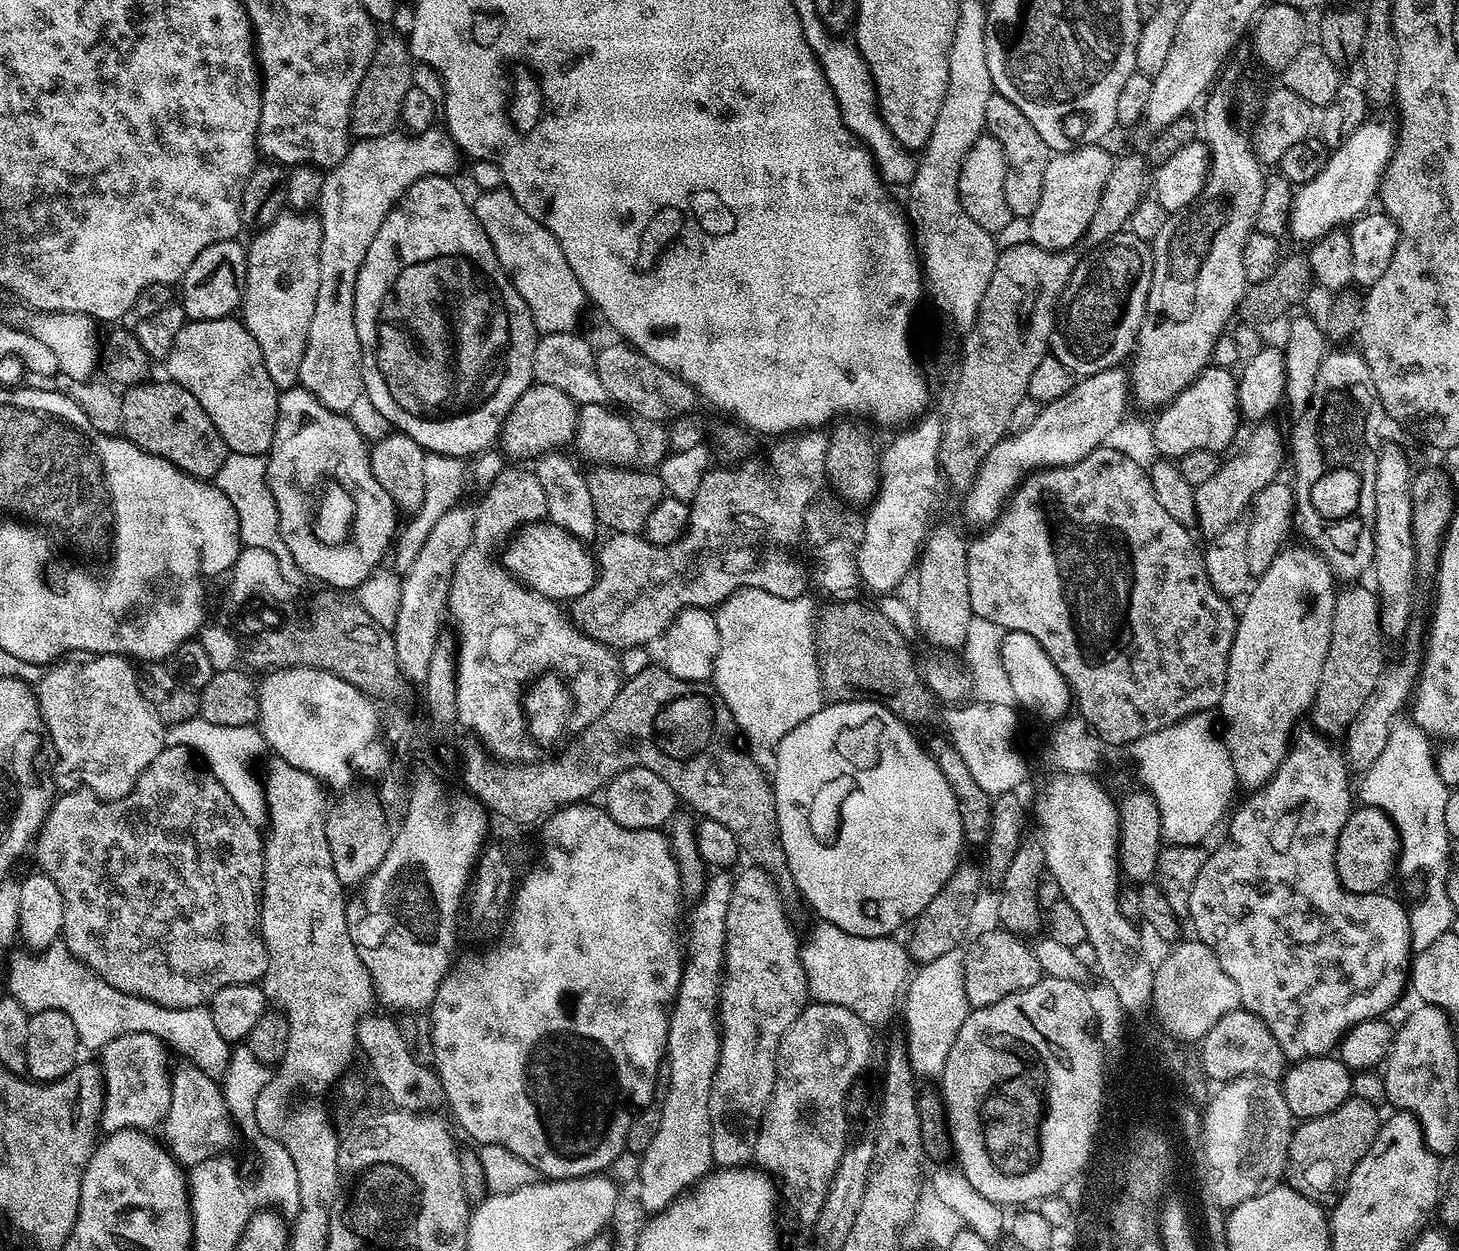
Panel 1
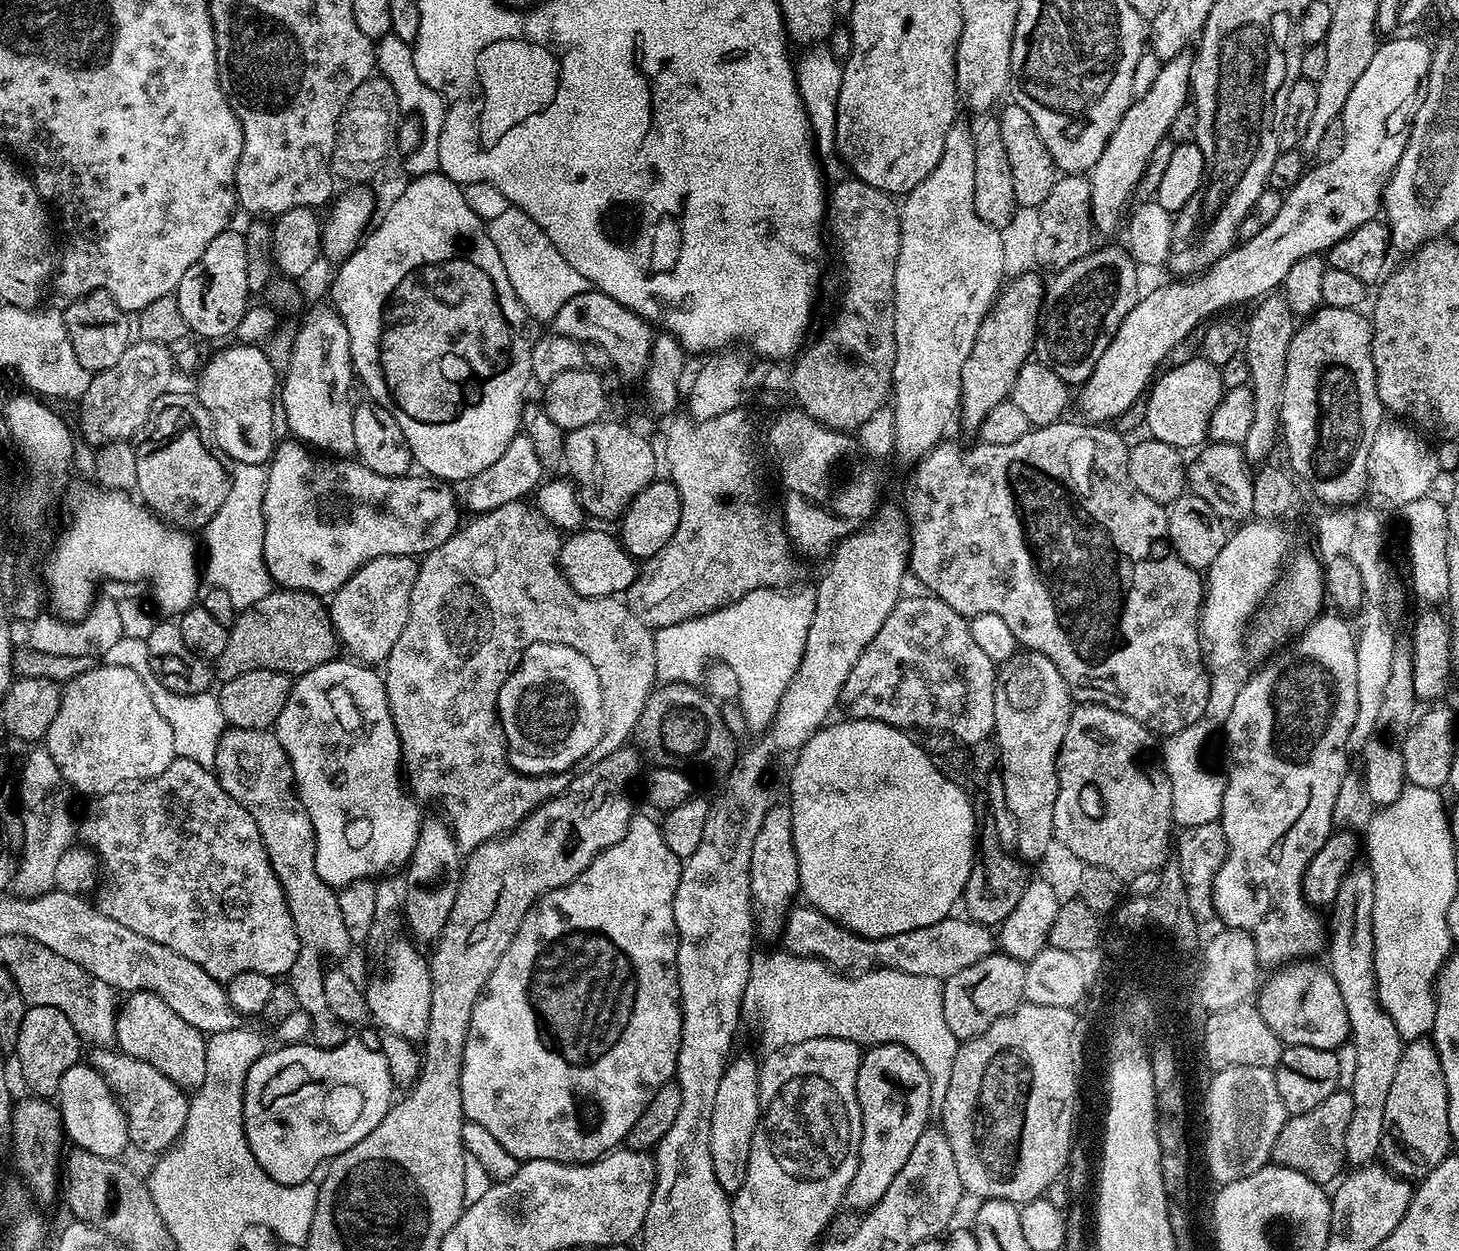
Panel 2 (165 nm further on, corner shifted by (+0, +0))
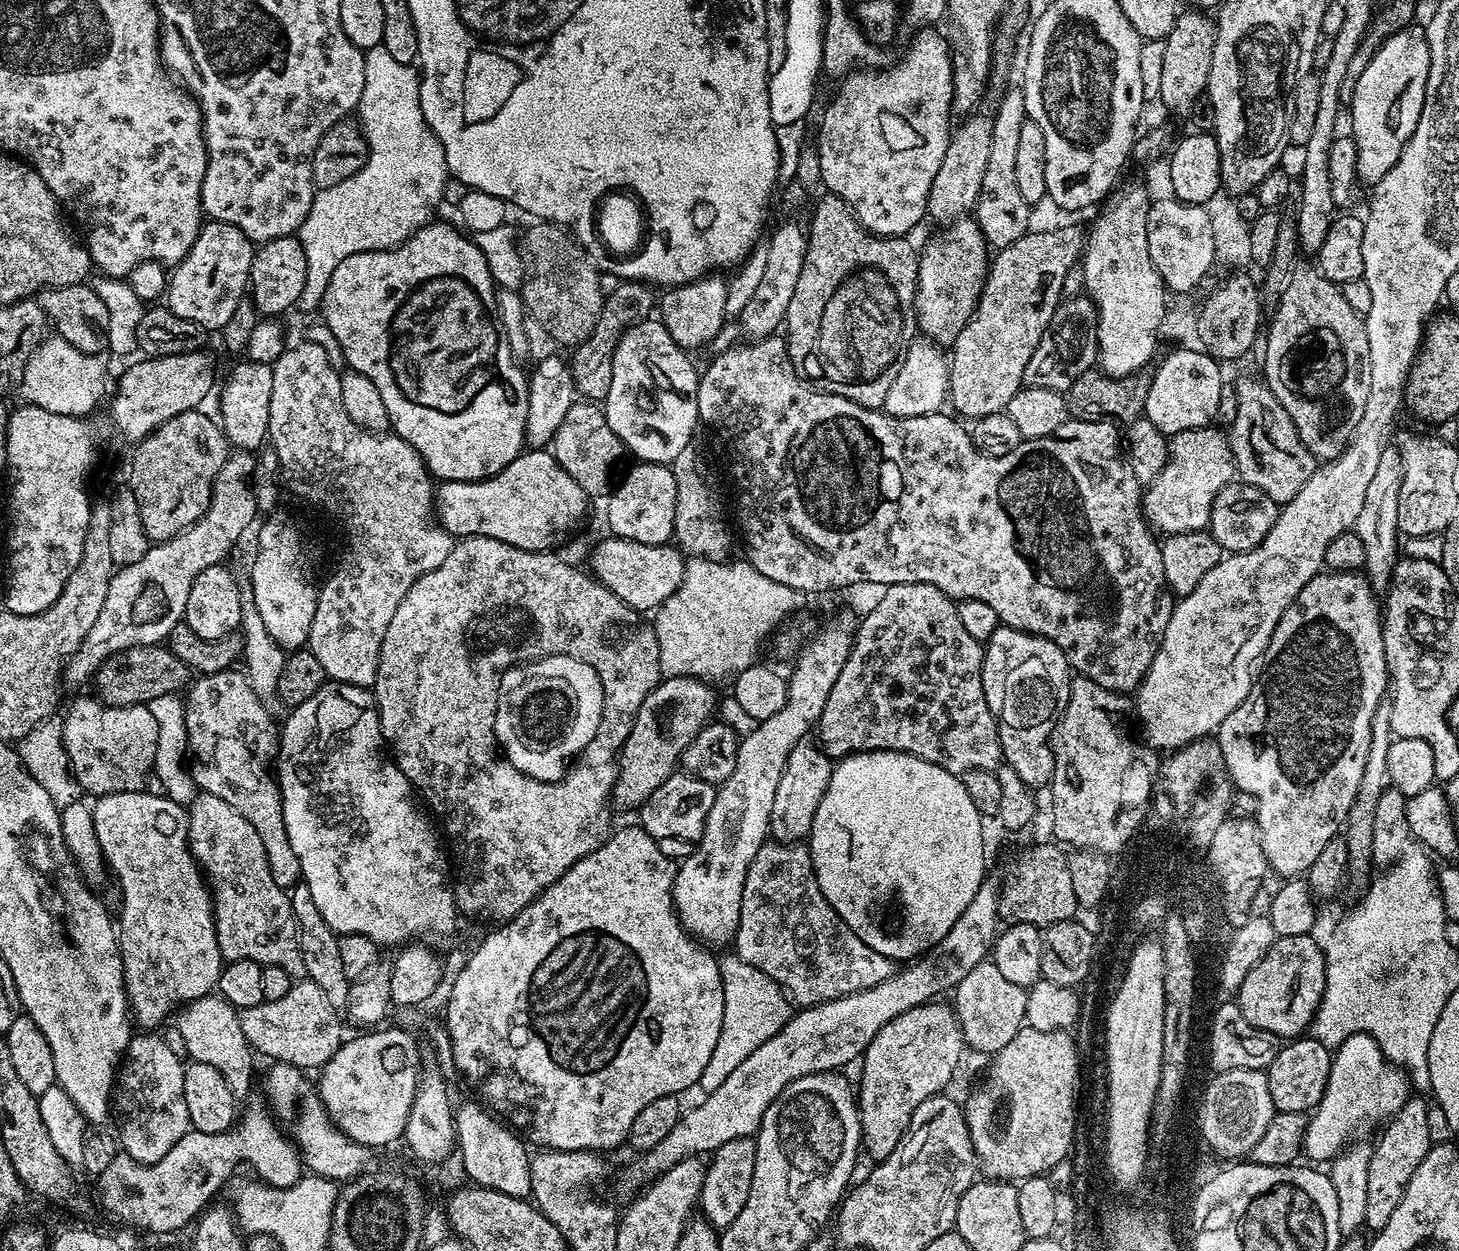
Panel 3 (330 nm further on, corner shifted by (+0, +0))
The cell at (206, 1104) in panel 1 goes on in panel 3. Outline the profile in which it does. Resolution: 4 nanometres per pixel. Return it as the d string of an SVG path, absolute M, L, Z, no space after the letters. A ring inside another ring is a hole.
M141 790L139 792L115 792L105 796L95 797L92 804L94 830L97 831L98 844L103 852L103 863L116 875L120 883L120 916L118 912L118 939L120 942L120 957L124 963L124 989L128 995L128 1006L135 1023L140 1024L141 1029L156 1030L156 1027L168 1016L172 1007L177 1007L179 1002L187 1001L189 998L207 996L220 983L220 970L222 957L218 946L218 934L216 933L216 917L212 914L212 894L210 885L200 867L192 855L192 847L188 845L188 813L185 805L172 801L165 794L157 794Z

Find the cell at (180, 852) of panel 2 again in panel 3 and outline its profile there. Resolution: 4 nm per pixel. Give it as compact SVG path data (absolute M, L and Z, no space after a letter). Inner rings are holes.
M209 792L196 794L187 805L188 813L188 845L192 847L192 855L200 865L212 894L212 914L216 917L216 933L220 955L225 961L253 960L261 966L272 965L282 967L293 978L305 975L300 949L300 931L296 925L296 915L292 909L292 897L278 882L274 882L274 874L270 874L270 862L266 858L266 849L262 847L262 838L258 838L258 830L230 806L230 802L222 802Z

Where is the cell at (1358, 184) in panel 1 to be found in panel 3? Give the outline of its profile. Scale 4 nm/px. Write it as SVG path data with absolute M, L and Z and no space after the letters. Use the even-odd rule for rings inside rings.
M1407 26L1394 33L1376 50L1354 88L1350 135L1358 150L1358 177L1368 186L1390 174L1422 114L1430 74L1430 46L1425 29L1414 27Z

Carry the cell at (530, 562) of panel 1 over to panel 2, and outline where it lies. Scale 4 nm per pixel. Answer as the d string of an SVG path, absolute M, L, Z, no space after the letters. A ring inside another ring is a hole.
M585 527L576 530L572 536L563 541L560 546L560 571L583 596L616 596L627 593L637 578L638 564L633 557L628 555L624 545L615 535L608 532L599 532L596 528Z

